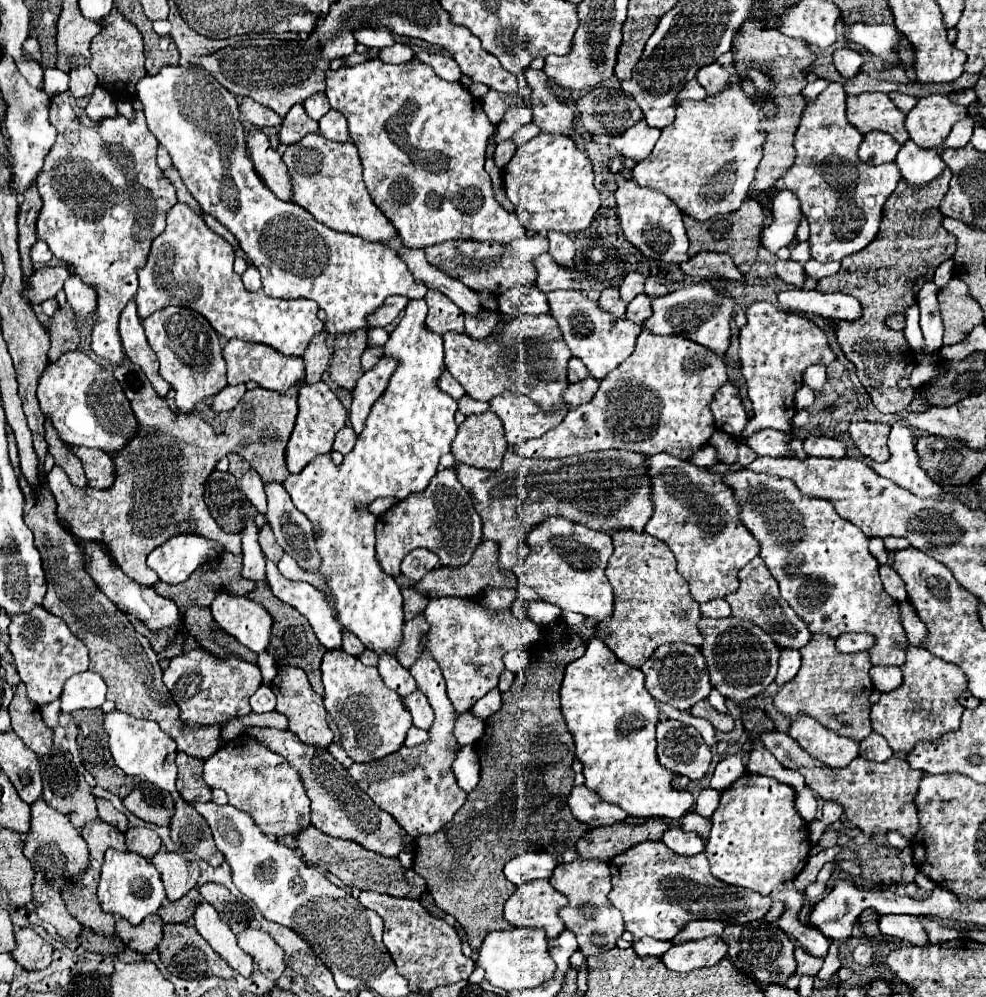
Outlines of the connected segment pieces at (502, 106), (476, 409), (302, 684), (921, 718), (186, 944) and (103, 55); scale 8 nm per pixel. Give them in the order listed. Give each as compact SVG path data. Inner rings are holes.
M487 92L487 96L483 98L483 110L487 112L489 120L493 124L497 124L503 116L503 112L511 106L511 100L507 100L507 96L501 96L497 92Z
M463 396L459 400L459 412L463 416L471 416L471 414L483 414L489 410L487 402L479 402L479 400L471 400L469 396Z
M281 666L275 680L271 682L271 690L277 696L277 712L285 714L289 718L289 728L293 734L297 734L299 740L303 740L305 744L311 746L321 746L327 748L333 742L333 732L327 726L327 712L323 708L323 698L319 694L313 692L305 672L301 668L293 668L293 666Z
M909 646L901 672L903 684L893 692L883 692L879 702L871 706L871 726L895 752L909 754L917 742L933 742L949 732L957 732L963 714L959 696L967 692L967 682L961 668L915 646Z
M165 924L163 928L163 940L157 948L161 962L165 964L165 968L179 978L209 978L209 976L219 976L219 978L231 978L235 976L235 972L229 968L229 964L201 938L201 934L195 930L195 926L187 926L187 924Z
M115 8L109 16L105 16L105 28L101 36L95 36L91 44L91 70L95 72L99 86L105 88L115 100L133 100L135 98L135 84L147 74L145 70L145 54L143 54L143 36L139 30L129 24L119 10Z

